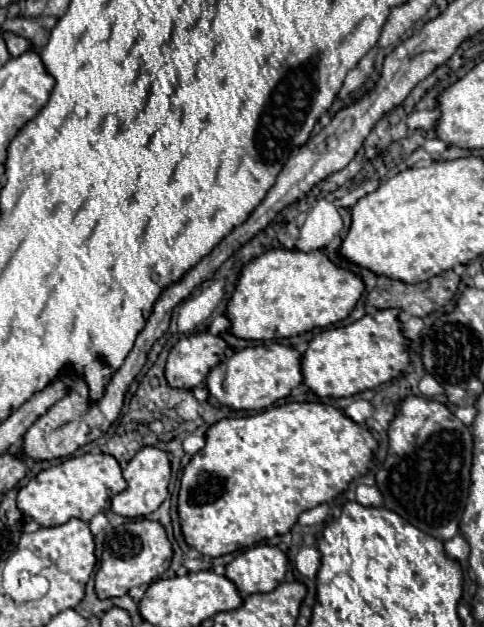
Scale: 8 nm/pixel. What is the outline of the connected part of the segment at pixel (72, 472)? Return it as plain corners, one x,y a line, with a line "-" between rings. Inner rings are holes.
99,453
99,455
79,455
69,457
49,469
43,469
37,477
33,477
25,487
17,493
19,511
37,521
41,527
63,525
69,519
77,517
81,521
89,521
95,513
107,511
111,499
125,489
125,479
121,475
121,467
115,457

